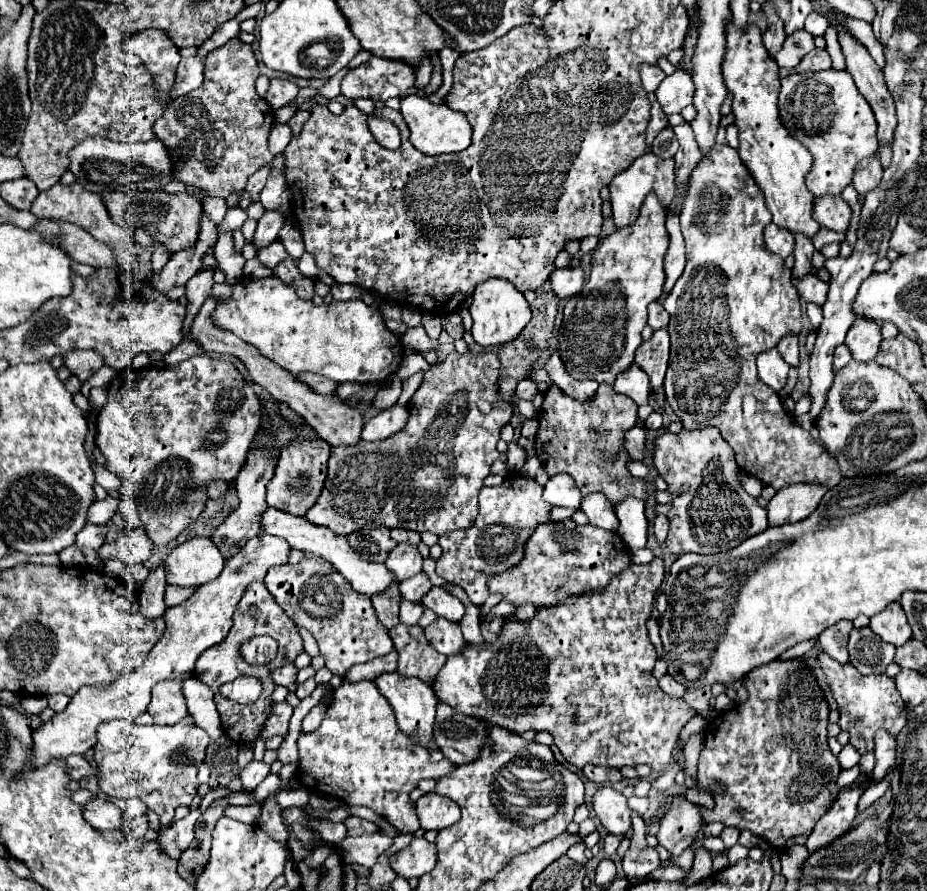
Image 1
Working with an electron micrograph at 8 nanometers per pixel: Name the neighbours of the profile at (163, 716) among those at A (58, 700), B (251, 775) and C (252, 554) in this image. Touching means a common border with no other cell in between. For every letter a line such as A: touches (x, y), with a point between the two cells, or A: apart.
A: apart
B: apart
C: touches (153, 686)

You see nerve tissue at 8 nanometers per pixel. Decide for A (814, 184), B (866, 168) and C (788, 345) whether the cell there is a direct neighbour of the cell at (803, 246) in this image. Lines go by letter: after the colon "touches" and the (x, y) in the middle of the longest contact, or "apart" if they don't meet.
A: apart
B: apart
C: apart

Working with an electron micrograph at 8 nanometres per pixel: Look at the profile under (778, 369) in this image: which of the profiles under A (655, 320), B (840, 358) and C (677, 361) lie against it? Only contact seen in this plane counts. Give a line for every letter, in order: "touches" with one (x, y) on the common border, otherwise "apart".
A: apart
B: apart
C: touches (757, 372)

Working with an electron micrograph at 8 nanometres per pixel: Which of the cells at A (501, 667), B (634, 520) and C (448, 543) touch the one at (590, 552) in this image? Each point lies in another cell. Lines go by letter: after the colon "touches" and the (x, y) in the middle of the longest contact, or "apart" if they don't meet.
A: touches (586, 592)
B: touches (622, 540)
C: touches (522, 556)

